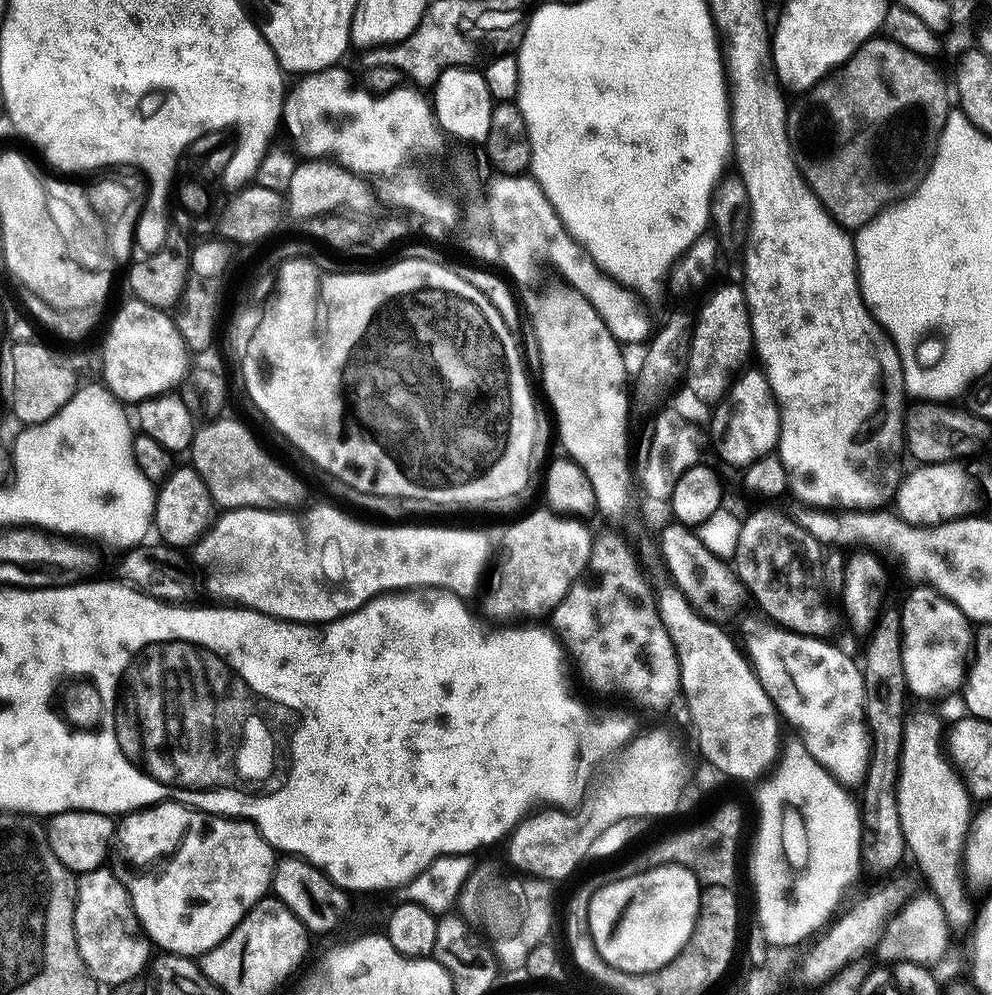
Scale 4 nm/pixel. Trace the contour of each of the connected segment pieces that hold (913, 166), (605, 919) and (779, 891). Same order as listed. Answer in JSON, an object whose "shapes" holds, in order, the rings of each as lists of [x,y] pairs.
{"shapes":[[[[873,38],[866,41],[846,63],[840,66],[838,71],[834,72],[832,75],[829,75],[826,79],[817,84],[815,88],[811,89],[810,97],[812,96],[812,109],[809,110],[808,117],[806,117],[804,120],[804,125],[802,125],[797,132],[795,129],[794,135],[791,137],[792,157],[796,159],[796,165],[799,166],[800,173],[804,175],[804,181],[810,185],[813,194],[820,199],[821,204],[824,205],[824,209],[828,212],[829,216],[831,216],[841,228],[845,230],[859,230],[863,228],[865,224],[868,224],[870,221],[874,220],[880,212],[884,211],[884,209],[890,208],[898,201],[906,199],[906,197],[909,196],[909,194],[914,191],[922,181],[924,181],[924,176],[928,173],[928,167],[932,164],[932,158],[936,155],[936,147],[940,141],[940,135],[942,134],[944,123],[946,122],[946,118],[948,117],[950,111],[950,105],[948,105],[948,92],[950,96],[949,85],[948,88],[946,85],[944,85],[944,80],[942,77],[940,77],[939,70],[936,69],[931,63],[933,63],[933,61],[929,59],[929,57],[919,56],[914,52],[914,50],[906,50],[906,46],[898,46],[898,42],[894,42],[893,40],[889,40],[887,38]]],[[[677,864],[627,875],[621,880],[609,879],[596,889],[588,903],[588,933],[592,935],[598,954],[610,966],[623,972],[653,972],[669,964],[682,946],[686,946],[698,918],[702,885],[693,872]]],[[[792,738],[789,744],[787,741],[783,745],[782,755],[774,771],[760,786],[756,792],[756,808],[760,811],[760,821],[756,824],[756,853],[752,856],[756,916],[760,919],[757,920],[758,926],[769,945],[791,948],[799,946],[804,939],[807,941],[815,937],[837,915],[836,906],[843,898],[844,891],[859,878],[860,870],[862,871],[861,809],[855,799],[852,801],[848,797],[849,789],[838,783],[808,753],[799,738]]]]}

